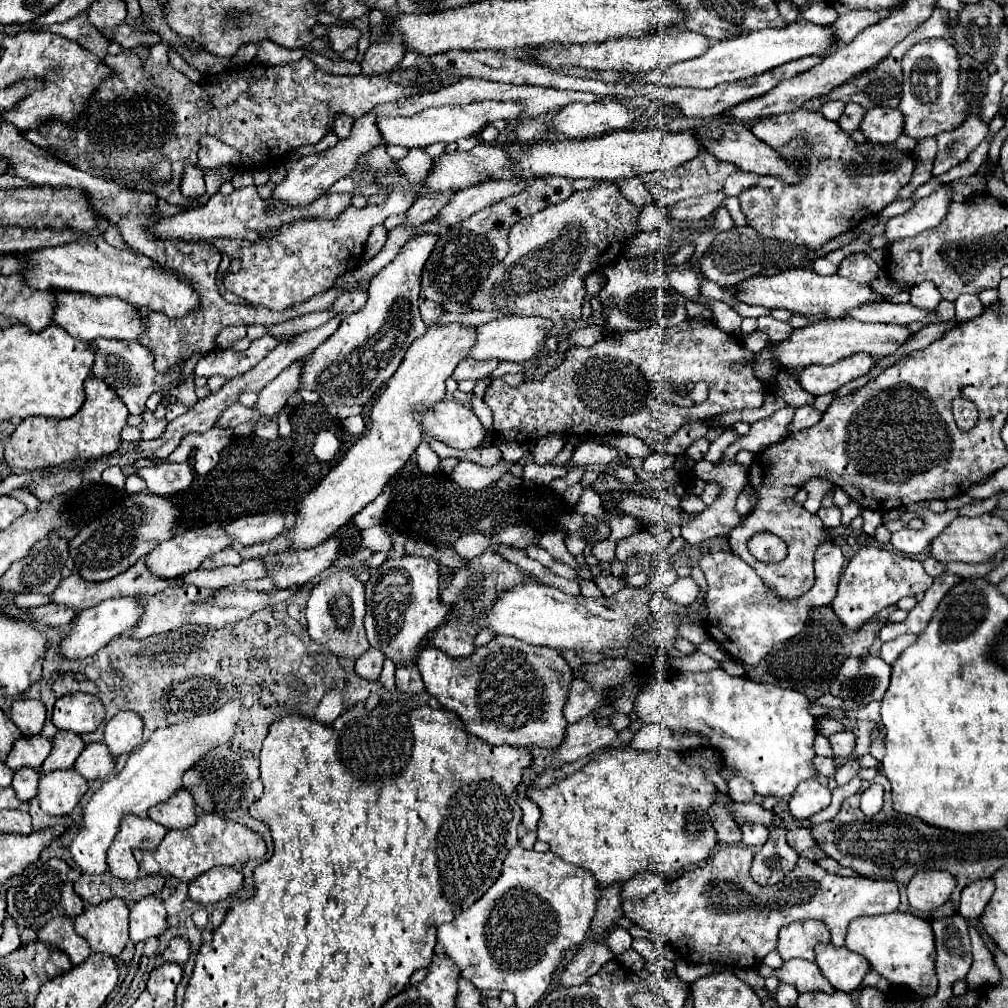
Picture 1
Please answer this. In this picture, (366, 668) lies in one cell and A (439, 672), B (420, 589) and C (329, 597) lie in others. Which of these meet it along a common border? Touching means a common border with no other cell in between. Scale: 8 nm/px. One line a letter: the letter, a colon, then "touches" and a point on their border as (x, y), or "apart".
A: apart
B: touches (379, 650)
C: touches (363, 653)

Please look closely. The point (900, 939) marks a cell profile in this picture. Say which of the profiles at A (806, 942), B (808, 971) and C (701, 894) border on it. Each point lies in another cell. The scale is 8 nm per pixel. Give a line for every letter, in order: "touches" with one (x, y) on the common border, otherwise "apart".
A: apart
B: apart
C: touches (864, 915)

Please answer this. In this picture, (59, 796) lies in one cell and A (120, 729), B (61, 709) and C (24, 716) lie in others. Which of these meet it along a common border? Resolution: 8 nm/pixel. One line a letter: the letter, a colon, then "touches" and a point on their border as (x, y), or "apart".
A: apart
B: apart
C: apart

